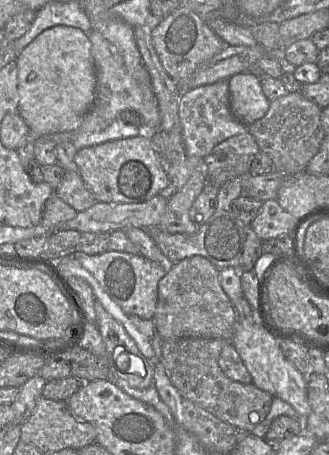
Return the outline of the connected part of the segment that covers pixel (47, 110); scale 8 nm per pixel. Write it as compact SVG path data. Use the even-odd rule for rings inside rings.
M54 26L18 54L18 113L34 137L76 131L92 106L96 73L88 34L74 27Z

